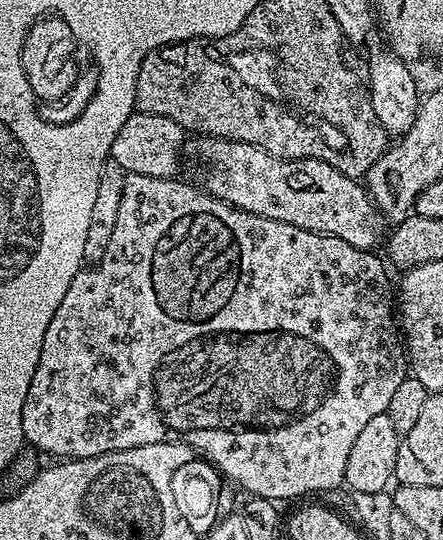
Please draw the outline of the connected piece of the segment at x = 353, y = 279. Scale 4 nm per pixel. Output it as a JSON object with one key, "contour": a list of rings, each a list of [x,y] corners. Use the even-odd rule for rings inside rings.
{"contour":[[[130,173],[130,174],[127,174],[127,176],[125,176],[125,178],[124,178],[124,190],[123,190],[123,191],[122,191],[122,201],[121,201],[121,202],[120,202],[120,203],[118,203],[118,219],[117,219],[117,220],[116,220],[116,222],[115,222],[115,223],[114,223],[114,235],[110,235],[110,244],[109,244],[109,245],[107,245],[107,247],[106,247],[106,251],[105,251],[105,252],[104,252],[104,254],[103,254],[103,255],[102,255],[102,259],[101,259],[101,260],[100,260],[100,261],[98,261],[98,262],[95,262],[95,264],[93,264],[93,265],[92,265],[92,266],[91,266],[91,268],[89,268],[89,269],[92,269],[92,270],[90,270],[90,271],[89,271],[89,273],[88,273],[88,277],[84,277],[84,276],[85,276],[85,275],[77,275],[77,276],[76,276],[76,277],[75,277],[75,278],[74,278],[74,280],[72,280],[72,282],[71,282],[71,283],[70,283],[70,287],[66,287],[66,295],[65,295],[65,296],[64,296],[64,298],[63,298],[63,299],[62,299],[62,303],[58,303],[58,311],[54,311],[54,319],[50,319],[50,327],[46,327],[46,335],[45,335],[45,336],[44,336],[44,338],[43,338],[43,339],[42,339],[42,351],[41,351],[41,352],[40,352],[40,354],[39,354],[39,355],[38,355],[38,367],[34,367],[34,379],[30,379],[30,391],[26,391],[26,403],[22,403],[22,431],[23,431],[23,432],[24,432],[24,440],[25,440],[25,442],[27,442],[27,444],[28,444],[28,445],[29,445],[29,446],[31,446],[31,445],[33,445],[33,447],[32,447],[32,446],[31,446],[31,448],[32,448],[32,449],[33,449],[33,450],[36,450],[36,449],[41,449],[41,451],[42,451],[42,452],[44,452],[44,453],[49,453],[49,455],[50,455],[50,456],[52,456],[52,459],[79,459],[79,458],[81,458],[81,457],[101,457],[101,456],[102,456],[102,455],[106,455],[106,454],[107,454],[107,453],[117,453],[117,452],[118,452],[118,451],[122,451],[122,450],[123,450],[123,449],[133,449],[133,448],[134,448],[134,447],[142,447],[142,446],[143,446],[143,445],[145,445],[145,444],[146,444],[146,443],[162,443],[162,442],[163,442],[163,441],[180,441],[180,442],[181,442],[181,443],[182,443],[182,444],[184,444],[184,445],[190,445],[190,446],[193,446],[193,447],[194,447],[194,449],[195,449],[195,452],[196,452],[196,453],[197,453],[197,454],[199,454],[199,456],[200,456],[200,457],[201,457],[201,458],[203,458],[203,459],[204,459],[204,460],[205,460],[205,461],[208,461],[208,462],[211,462],[211,463],[212,463],[212,464],[213,464],[213,465],[215,465],[215,466],[216,466],[216,472],[217,472],[217,474],[219,474],[219,476],[220,476],[220,477],[221,477],[221,478],[223,478],[223,477],[229,477],[229,479],[230,479],[230,480],[232,480],[232,481],[233,481],[233,483],[234,483],[234,484],[236,484],[236,485],[237,485],[237,487],[238,487],[238,488],[240,488],[240,489],[245,489],[245,491],[246,491],[246,492],[245,492],[245,494],[248,494],[248,495],[251,495],[251,496],[253,496],[253,497],[265,497],[265,498],[266,498],[266,499],[270,499],[270,500],[271,500],[271,501],[275,501],[275,502],[277,502],[277,503],[283,503],[283,501],[288,501],[288,500],[290,500],[290,499],[291,499],[291,497],[304,497],[304,496],[306,496],[306,495],[307,495],[307,493],[324,493],[324,492],[326,492],[326,491],[327,491],[327,489],[336,489],[336,488],[338,488],[338,487],[339,487],[339,488],[341,488],[341,486],[343,486],[343,485],[344,485],[344,472],[345,472],[345,471],[346,471],[346,459],[347,459],[347,458],[348,458],[348,456],[350,456],[350,450],[352,450],[352,449],[353,449],[353,448],[354,448],[354,439],[358,439],[358,434],[360,434],[360,433],[361,433],[361,431],[362,431],[362,430],[364,430],[364,429],[365,429],[365,428],[366,428],[366,423],[370,423],[370,419],[374,419],[374,418],[375,418],[375,417],[377,417],[377,415],[382,415],[382,414],[383,414],[383,413],[387,413],[387,411],[388,411],[388,408],[389,408],[389,407],[390,407],[390,398],[392,398],[392,397],[393,397],[393,395],[394,395],[394,390],[396,390],[396,389],[397,389],[397,387],[398,387],[398,383],[402,383],[402,379],[403,379],[403,378],[404,378],[404,377],[405,377],[405,376],[406,376],[406,346],[405,346],[405,344],[404,344],[404,342],[403,342],[403,340],[402,340],[402,337],[401,337],[401,334],[400,334],[400,333],[399,333],[399,332],[398,332],[398,321],[397,321],[397,318],[396,318],[396,317],[395,317],[395,316],[394,316],[394,301],[393,301],[393,298],[392,298],[392,301],[391,301],[391,299],[390,299],[390,298],[388,298],[388,273],[387,273],[387,271],[386,271],[386,270],[384,270],[384,265],[385,265],[385,262],[384,262],[384,261],[383,261],[383,260],[381,260],[381,261],[382,261],[382,262],[380,262],[380,261],[379,261],[379,259],[378,259],[378,258],[376,258],[376,257],[375,257],[375,256],[376,256],[376,255],[377,255],[377,254],[376,254],[376,253],[375,253],[375,252],[373,252],[373,250],[370,250],[370,249],[359,249],[359,248],[358,248],[358,247],[350,247],[350,243],[346,243],[346,242],[345,242],[345,241],[343,241],[343,240],[342,240],[342,238],[340,238],[340,237],[327,237],[327,236],[326,236],[326,234],[325,234],[325,233],[311,233],[311,232],[310,232],[310,231],[306,231],[306,230],[305,230],[305,229],[303,229],[303,228],[302,228],[302,227],[294,227],[294,226],[293,226],[293,225],[291,225],[291,224],[290,224],[290,223],[278,223],[278,222],[277,222],[277,221],[275,221],[275,220],[274,220],[274,219],[262,219],[262,215],[250,215],[250,214],[249,214],[249,213],[247,213],[247,212],[246,212],[246,211],[242,211],[242,210],[241,210],[241,209],[235,209],[235,207],[234,207],[234,206],[233,206],[233,205],[228,205],[228,204],[226,204],[226,202],[225,202],[225,201],[220,201],[220,200],[218,200],[218,198],[217,198],[217,197],[212,197],[212,196],[210,196],[210,194],[209,194],[209,193],[205,193],[205,192],[204,192],[204,191],[203,191],[203,190],[202,190],[202,189],[201,189],[201,188],[198,188],[198,187],[197,187],[197,186],[196,186],[196,189],[195,189],[195,187],[194,187],[194,186],[192,186],[192,185],[187,185],[187,183],[186,183],[186,182],[184,182],[184,181],[180,181],[180,180],[181,180],[181,179],[173,179],[173,178],[170,178],[170,177],[151,177],[151,176],[150,176],[150,175],[138,175],[138,174],[137,174],[137,173]]]}

